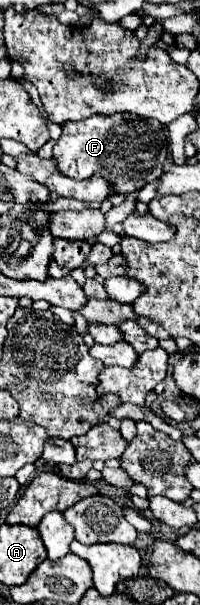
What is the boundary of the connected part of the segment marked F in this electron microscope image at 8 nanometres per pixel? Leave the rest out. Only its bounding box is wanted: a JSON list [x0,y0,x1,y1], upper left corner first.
[53,115,167,195]

